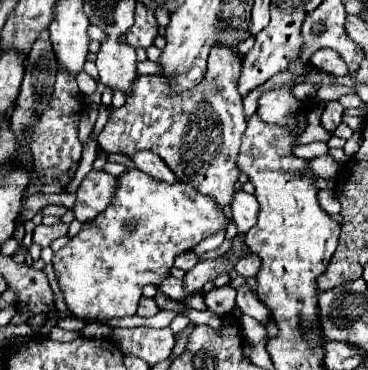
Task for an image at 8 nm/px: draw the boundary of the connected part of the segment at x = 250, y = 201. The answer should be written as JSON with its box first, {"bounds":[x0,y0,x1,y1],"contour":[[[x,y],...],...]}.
{"bounds":[231,190,259,234],"contour":[[[243,190],[235,192],[231,202],[231,218],[239,228],[239,234],[247,234],[247,230],[255,224],[259,212],[259,202],[253,194],[247,194]]]}

